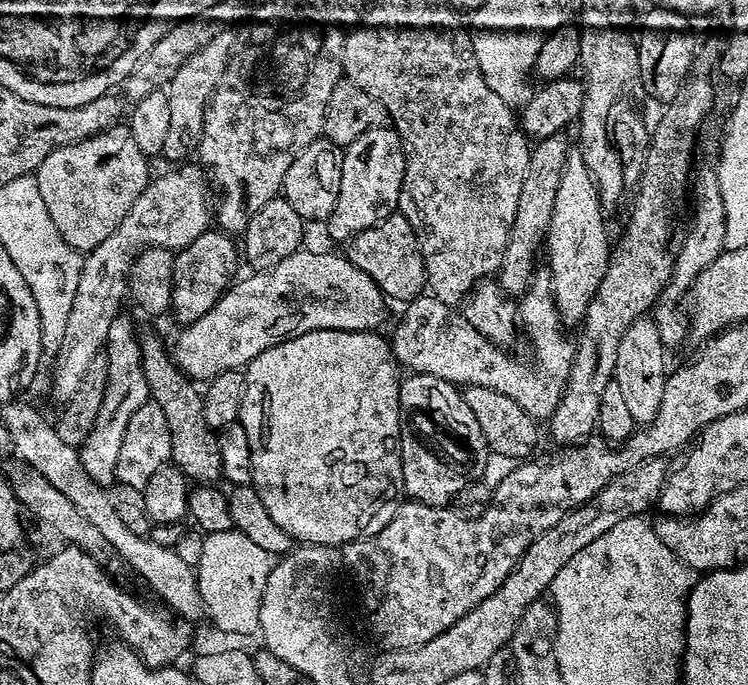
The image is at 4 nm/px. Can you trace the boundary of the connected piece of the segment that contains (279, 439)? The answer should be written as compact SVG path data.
M314 330L301 336L291 336L286 342L268 348L258 358L248 363L244 372L244 397L240 407L239 423L246 430L246 438L250 438L250 458L252 459L252 487L258 498L262 498L262 506L266 506L270 518L290 534L293 541L304 546L343 546L361 540L367 536L378 534L402 503L404 490L402 482L402 462L400 461L400 381L401 369L396 357L392 354L392 345L387 339L380 337L379 331L347 332L346 330Z

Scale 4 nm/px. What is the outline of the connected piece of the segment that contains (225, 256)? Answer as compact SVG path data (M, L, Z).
M219 230L203 232L190 246L175 253L174 274L172 275L171 315L176 315L177 325L187 326L198 322L220 301L220 297L232 287L237 279L236 267L242 264L242 256L231 235Z

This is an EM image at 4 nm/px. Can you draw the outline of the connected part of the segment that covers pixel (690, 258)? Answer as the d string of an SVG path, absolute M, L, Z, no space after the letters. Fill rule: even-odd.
M708 170L696 180L696 209L692 212L692 221L688 224L688 236L680 240L680 249L674 252L672 266L672 280L664 288L662 299L655 305L654 319L658 326L658 334L662 338L665 349L672 350L675 344L680 344L690 332L690 324L685 313L676 309L676 303L685 299L686 293L692 284L725 251L724 239L726 238L726 210L722 206L722 190L716 181L715 171Z

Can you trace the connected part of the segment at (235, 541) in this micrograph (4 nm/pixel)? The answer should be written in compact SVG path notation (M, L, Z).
M235 530L210 532L204 536L202 558L198 558L194 567L207 619L212 619L218 631L229 632L232 636L248 636L261 631L262 594L277 559L270 550L261 550L246 538L246 534Z

